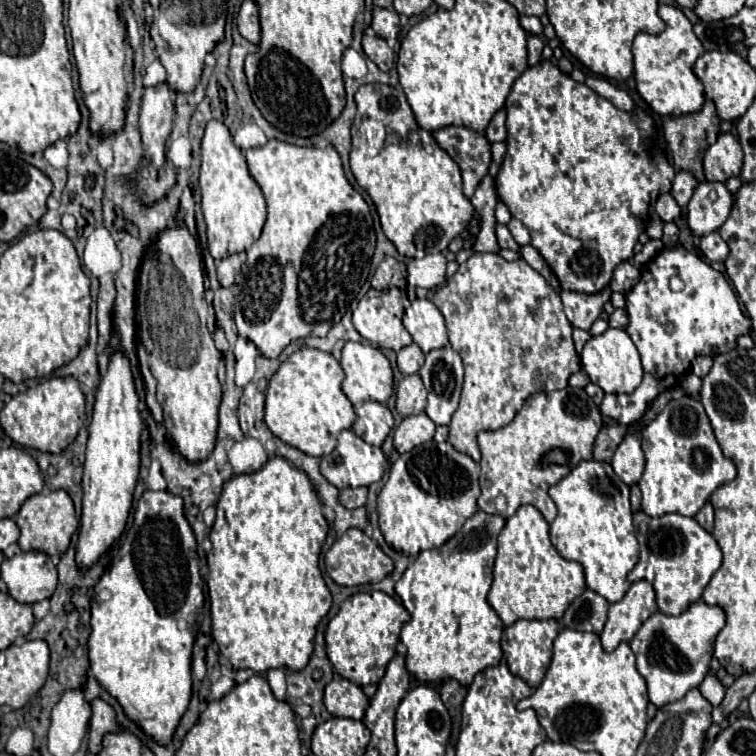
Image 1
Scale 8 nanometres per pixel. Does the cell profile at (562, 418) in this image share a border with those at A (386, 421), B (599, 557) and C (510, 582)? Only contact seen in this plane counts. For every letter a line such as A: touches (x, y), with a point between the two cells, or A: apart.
A: apart
B: touches (558, 481)
C: touches (534, 507)

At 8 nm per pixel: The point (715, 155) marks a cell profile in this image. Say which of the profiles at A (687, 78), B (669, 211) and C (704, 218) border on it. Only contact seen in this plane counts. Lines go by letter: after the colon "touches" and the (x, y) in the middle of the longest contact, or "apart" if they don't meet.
A: apart
B: apart
C: touches (715, 181)

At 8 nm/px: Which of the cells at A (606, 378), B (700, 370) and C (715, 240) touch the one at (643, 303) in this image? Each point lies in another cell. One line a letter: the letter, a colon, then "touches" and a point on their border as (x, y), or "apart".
A: touches (641, 364)
B: touches (696, 356)
C: touches (702, 256)

